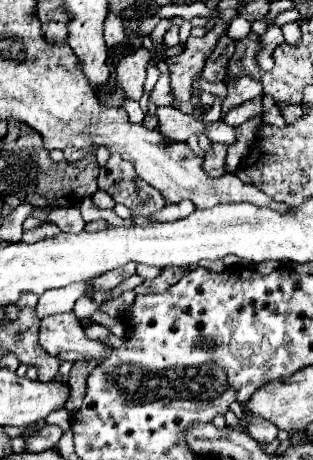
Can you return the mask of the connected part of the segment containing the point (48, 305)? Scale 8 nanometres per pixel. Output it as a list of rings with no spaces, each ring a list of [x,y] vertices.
[[[72,284],[62,290],[48,290],[38,298],[36,304],[36,316],[44,318],[48,314],[62,314],[70,312],[74,302],[88,292],[88,284]]]

